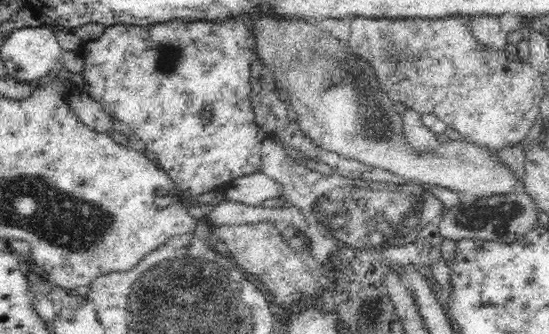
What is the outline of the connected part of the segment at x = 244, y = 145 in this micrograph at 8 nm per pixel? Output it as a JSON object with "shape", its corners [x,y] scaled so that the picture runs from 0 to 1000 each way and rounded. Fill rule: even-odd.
{"shape":[[[424,48],[408,66],[308,60],[270,78],[200,75],[191,84],[180,114],[149,129],[146,156],[151,162],[153,198],[146,219],[151,231],[148,266],[158,275],[173,302],[179,302],[188,317],[188,332],[200,353],[233,374],[268,446],[286,464],[286,491],[301,518],[311,527],[311,536],[321,548],[324,578],[337,581],[342,596],[348,590],[355,596],[359,584],[388,572],[392,560],[403,560],[413,542],[424,542],[424,536],[472,515],[477,506],[474,443],[479,416],[486,404],[464,368],[455,299],[455,207],[459,189],[470,177],[466,144],[461,102],[454,96],[443,60],[432,48]]]}

